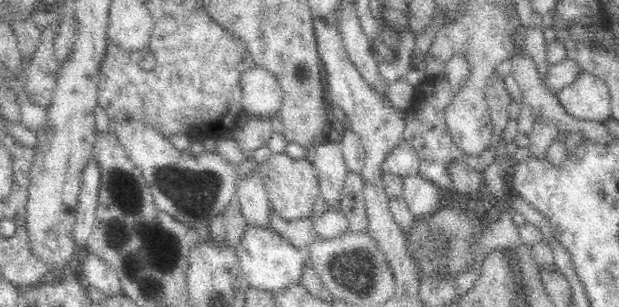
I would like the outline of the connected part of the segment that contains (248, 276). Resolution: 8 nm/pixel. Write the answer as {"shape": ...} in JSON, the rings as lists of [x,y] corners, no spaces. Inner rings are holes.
{"shape":[[[250,226],[235,248],[241,276],[248,287],[262,291],[278,291],[301,282],[304,260],[301,251],[269,228]]]}

